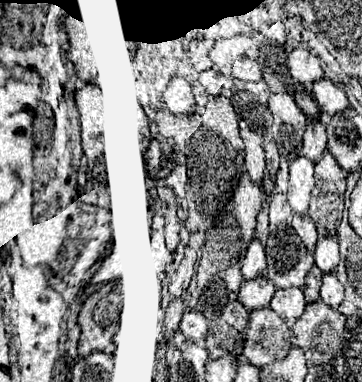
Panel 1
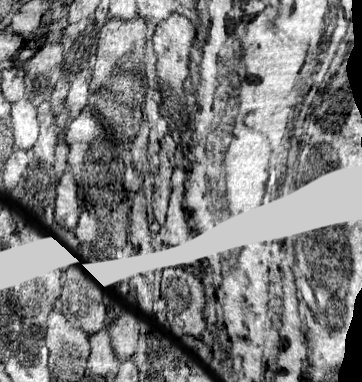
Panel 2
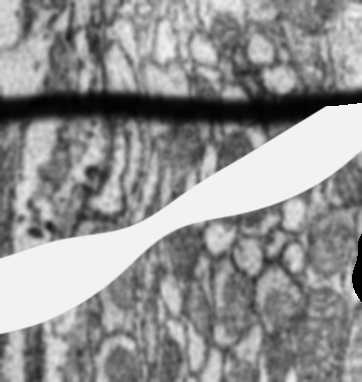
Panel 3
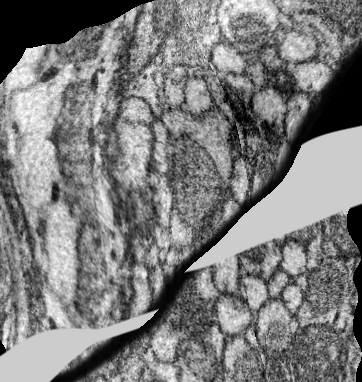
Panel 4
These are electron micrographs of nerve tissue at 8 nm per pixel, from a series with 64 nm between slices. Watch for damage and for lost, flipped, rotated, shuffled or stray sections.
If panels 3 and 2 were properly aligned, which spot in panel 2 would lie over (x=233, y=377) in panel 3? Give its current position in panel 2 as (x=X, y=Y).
(x=78, y=359)

